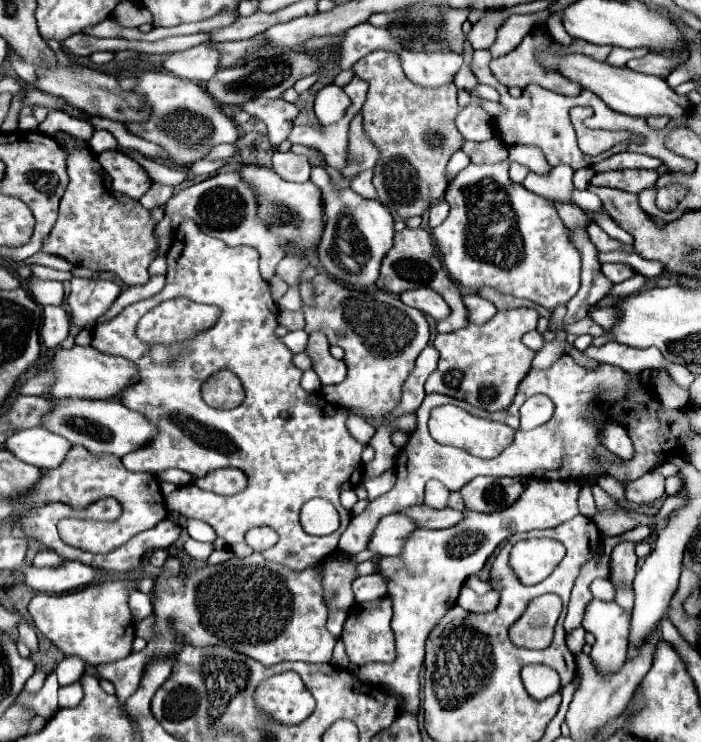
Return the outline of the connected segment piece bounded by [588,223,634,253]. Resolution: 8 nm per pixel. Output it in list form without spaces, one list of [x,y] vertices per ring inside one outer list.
[[[596,223],[588,225],[588,235],[590,235],[590,241],[596,245],[598,251],[624,251],[624,253],[634,253],[634,247],[632,245],[624,245],[620,241],[614,241]]]

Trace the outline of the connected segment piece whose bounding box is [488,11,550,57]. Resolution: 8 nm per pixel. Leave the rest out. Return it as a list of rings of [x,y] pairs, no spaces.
[[[538,11],[534,15],[510,15],[496,31],[496,41],[490,45],[492,57],[508,55],[522,39],[530,33],[536,19],[548,19],[550,11]]]

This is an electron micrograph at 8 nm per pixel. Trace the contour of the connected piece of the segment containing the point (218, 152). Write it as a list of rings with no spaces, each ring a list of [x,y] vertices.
[[[216,145],[212,151],[210,151],[210,159],[230,159],[236,155],[236,145]]]

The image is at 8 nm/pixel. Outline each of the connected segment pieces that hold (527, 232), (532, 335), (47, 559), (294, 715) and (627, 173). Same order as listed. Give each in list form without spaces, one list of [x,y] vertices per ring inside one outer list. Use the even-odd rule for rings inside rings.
[[[532,146],[508,147],[508,159],[500,163],[484,163],[476,165],[470,163],[464,171],[460,171],[450,183],[444,193],[444,199],[450,205],[450,215],[446,221],[432,231],[438,249],[442,251],[442,261],[454,281],[460,285],[478,291],[484,285],[492,285],[504,293],[530,299],[546,309],[554,309],[560,303],[568,303],[572,295],[580,289],[580,251],[572,245],[570,233],[564,227],[562,219],[552,201],[528,191],[524,185],[514,183],[508,177],[508,169],[512,161],[520,161],[534,173],[546,173],[548,163],[542,151]],[[462,213],[468,213],[468,223],[462,221]]]
[[[530,331],[530,333],[526,333],[526,335],[522,337],[522,343],[524,343],[526,347],[534,349],[534,351],[540,351],[542,345],[544,345],[544,339],[542,339],[542,335],[540,335],[538,331]]]
[[[40,551],[34,557],[34,567],[60,567],[64,563],[62,557],[58,557],[54,551]]]
[[[292,671],[264,679],[254,693],[256,709],[280,725],[298,725],[314,711],[314,697]]]
[[[624,169],[624,171],[610,171],[610,173],[598,173],[592,177],[590,185],[594,187],[614,187],[628,193],[642,193],[644,189],[650,189],[656,185],[658,173],[648,169]]]

